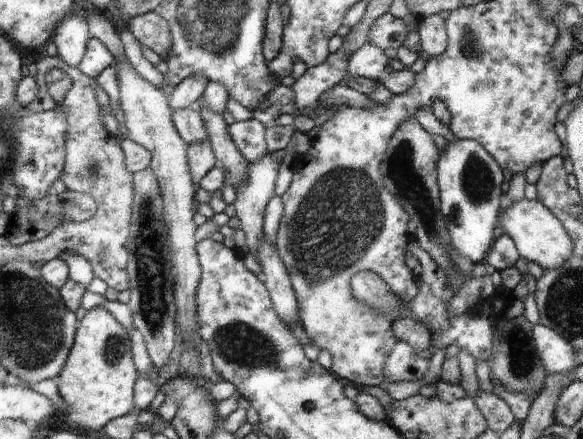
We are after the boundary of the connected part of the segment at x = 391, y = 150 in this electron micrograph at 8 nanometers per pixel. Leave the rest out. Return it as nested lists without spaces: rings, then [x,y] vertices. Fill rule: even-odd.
[[[416,116],[400,124],[398,131],[388,142],[381,164],[383,188],[397,198],[406,210],[408,216],[416,223],[415,242],[428,252],[439,268],[442,268],[451,278],[453,288],[457,294],[458,288],[470,280],[470,270],[474,263],[464,259],[456,253],[449,240],[446,220],[440,208],[440,192],[438,186],[438,163],[441,153],[438,150],[437,137],[432,136],[419,124]]]

